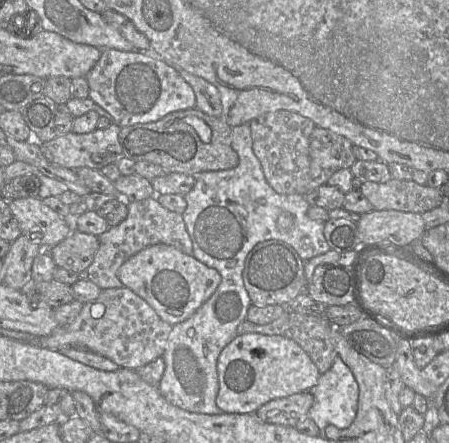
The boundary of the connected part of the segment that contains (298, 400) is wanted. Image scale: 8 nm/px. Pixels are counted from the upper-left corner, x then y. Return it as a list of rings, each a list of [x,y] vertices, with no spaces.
[[[306,391],[273,399],[262,405],[255,414],[269,424],[295,427],[299,420],[308,415],[313,403],[313,395]]]

